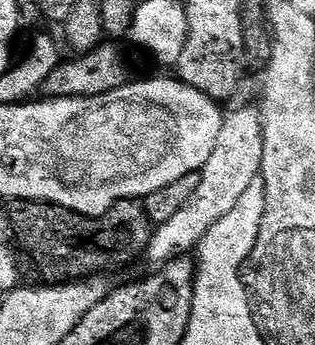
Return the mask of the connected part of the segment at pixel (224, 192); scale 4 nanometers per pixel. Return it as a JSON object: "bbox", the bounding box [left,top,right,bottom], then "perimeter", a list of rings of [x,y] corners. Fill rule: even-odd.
{"bbox":[145,107,263,266],"perimeter":[[[254,107],[239,108],[231,113],[228,111],[218,134],[213,137],[209,162],[205,162],[198,173],[197,190],[193,190],[189,202],[185,202],[185,206],[181,206],[181,210],[177,210],[177,214],[173,214],[169,222],[158,225],[152,231],[145,253],[146,259],[151,259],[152,265],[162,266],[176,256],[190,253],[204,234],[214,224],[221,222],[221,218],[225,218],[225,214],[229,214],[233,206],[237,206],[241,194],[245,194],[245,190],[256,183],[262,167],[263,124],[259,120],[258,111]]]}

